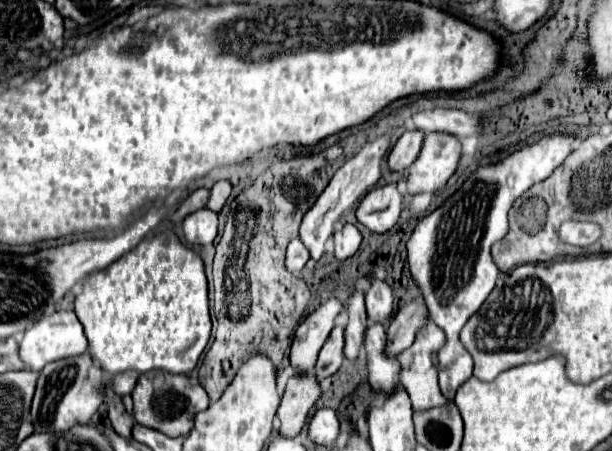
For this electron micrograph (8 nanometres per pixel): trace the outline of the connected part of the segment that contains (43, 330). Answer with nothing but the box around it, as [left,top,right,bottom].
[19,310,87,372]

